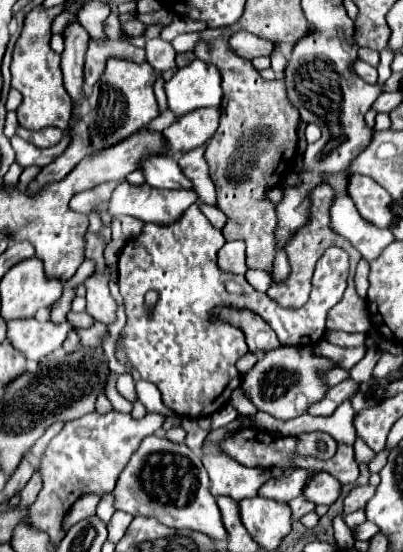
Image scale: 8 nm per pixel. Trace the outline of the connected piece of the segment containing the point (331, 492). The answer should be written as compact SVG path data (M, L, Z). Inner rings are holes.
M314 473L310 481L306 481L306 489L302 493L308 501L312 503L322 503L322 505L332 505L336 497L340 495L340 483L328 473Z

